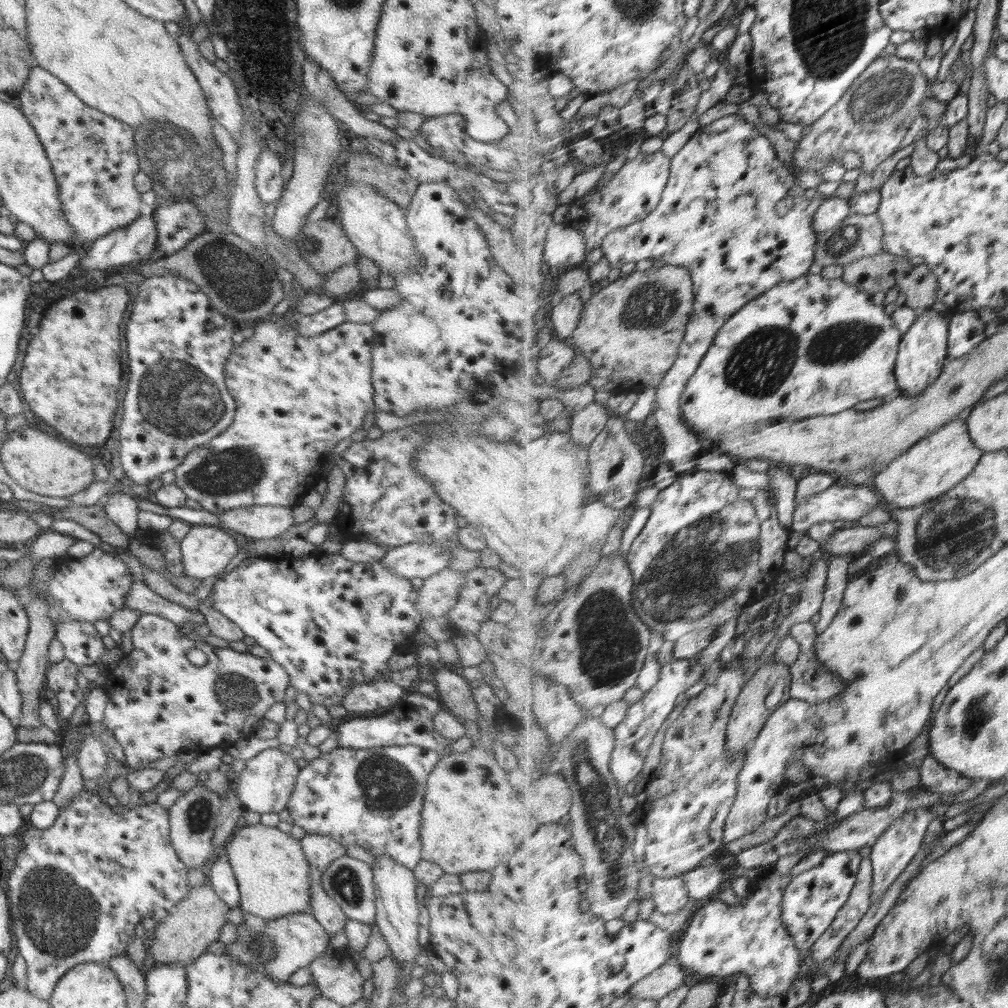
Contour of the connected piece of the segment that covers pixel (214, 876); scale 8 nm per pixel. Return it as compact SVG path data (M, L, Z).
M215 855L206 868L207 883L217 895L229 906L229 909L240 906L239 886L227 858Z

